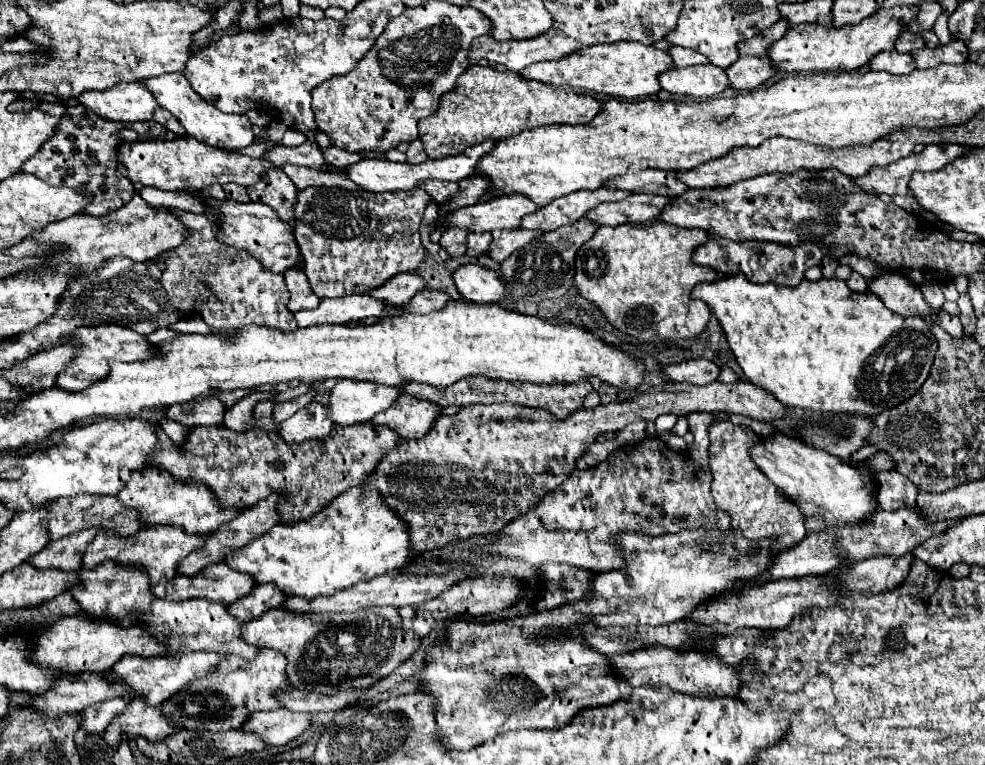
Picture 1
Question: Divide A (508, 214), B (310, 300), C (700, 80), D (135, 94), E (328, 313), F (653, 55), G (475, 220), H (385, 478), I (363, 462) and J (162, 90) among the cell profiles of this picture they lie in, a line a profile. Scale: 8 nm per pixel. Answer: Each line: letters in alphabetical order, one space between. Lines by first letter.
A G
B
C
D
E
F
H
I
J

